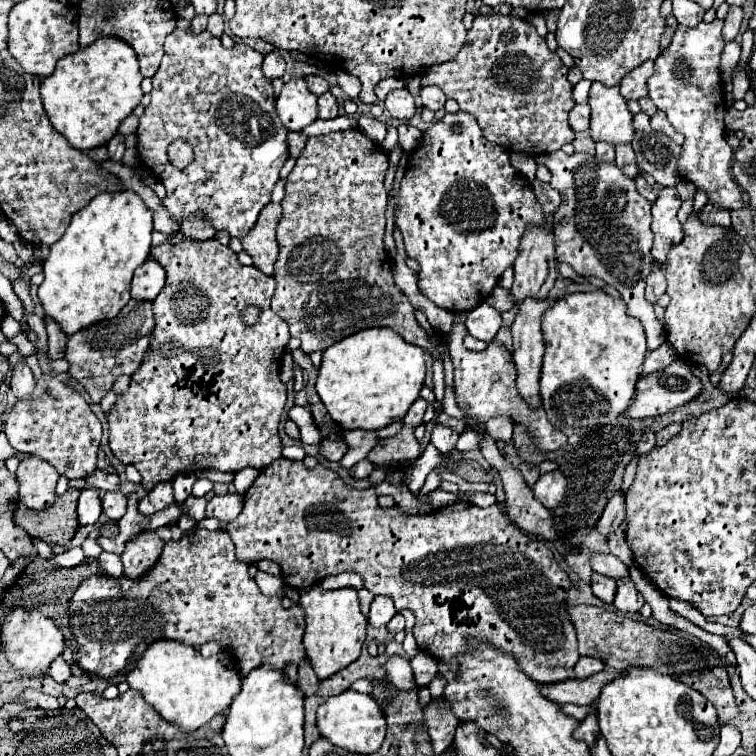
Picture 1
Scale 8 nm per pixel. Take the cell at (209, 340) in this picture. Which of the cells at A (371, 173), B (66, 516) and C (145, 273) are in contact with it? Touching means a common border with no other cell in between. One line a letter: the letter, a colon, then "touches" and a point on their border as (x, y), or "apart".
A: touches (274, 311)
B: apart
C: touches (164, 272)

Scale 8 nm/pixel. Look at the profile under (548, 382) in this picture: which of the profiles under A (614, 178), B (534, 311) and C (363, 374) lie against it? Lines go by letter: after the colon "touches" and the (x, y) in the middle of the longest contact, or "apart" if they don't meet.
A: touches (638, 320)
B: touches (543, 352)
C: apart

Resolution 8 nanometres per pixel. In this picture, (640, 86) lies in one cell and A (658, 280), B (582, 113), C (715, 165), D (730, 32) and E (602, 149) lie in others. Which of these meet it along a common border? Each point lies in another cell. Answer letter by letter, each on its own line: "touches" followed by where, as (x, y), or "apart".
A: apart
B: apart
C: touches (649, 78)
D: apart
E: apart

